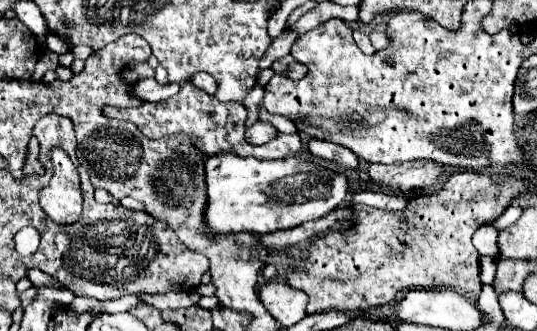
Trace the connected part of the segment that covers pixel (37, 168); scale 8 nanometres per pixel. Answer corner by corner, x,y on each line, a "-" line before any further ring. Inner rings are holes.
32,137
28,144
29,155
24,165
25,175
43,175
45,173
43,164
39,161
39,142
36,137

